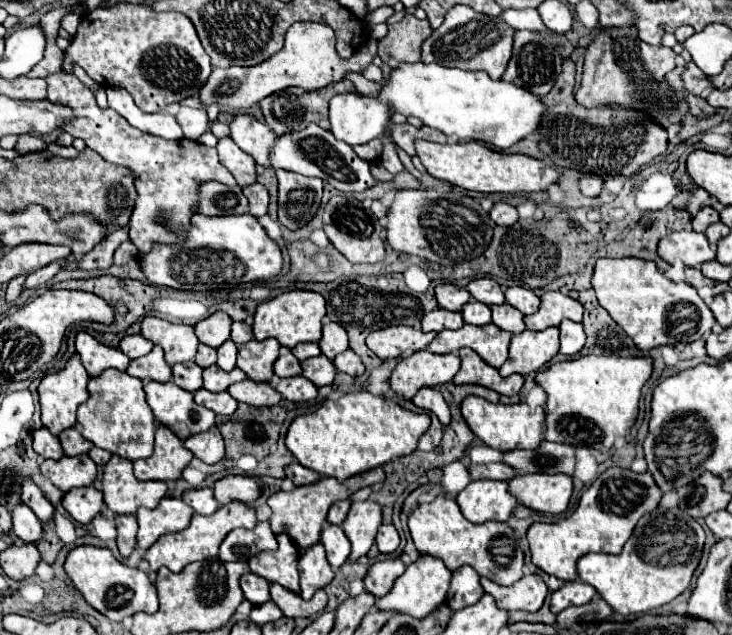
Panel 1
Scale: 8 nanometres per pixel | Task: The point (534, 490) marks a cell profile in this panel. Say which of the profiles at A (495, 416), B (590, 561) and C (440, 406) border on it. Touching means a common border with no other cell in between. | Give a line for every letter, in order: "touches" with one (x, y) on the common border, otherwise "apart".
A: apart
B: apart
C: apart

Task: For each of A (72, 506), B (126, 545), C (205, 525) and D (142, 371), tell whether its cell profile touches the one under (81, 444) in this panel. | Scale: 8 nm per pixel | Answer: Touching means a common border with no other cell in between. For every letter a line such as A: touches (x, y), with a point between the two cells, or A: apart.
A: apart
B: apart
C: apart
D: apart

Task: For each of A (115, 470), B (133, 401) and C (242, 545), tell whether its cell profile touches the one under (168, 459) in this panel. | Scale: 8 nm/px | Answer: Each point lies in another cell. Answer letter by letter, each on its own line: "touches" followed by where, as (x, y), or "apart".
A: touches (145, 480)
B: touches (153, 446)
C: apart

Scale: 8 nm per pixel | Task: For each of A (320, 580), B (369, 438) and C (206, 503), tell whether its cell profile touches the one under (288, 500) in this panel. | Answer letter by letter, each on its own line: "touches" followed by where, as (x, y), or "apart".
A: touches (310, 546)
B: touches (352, 475)
C: apart

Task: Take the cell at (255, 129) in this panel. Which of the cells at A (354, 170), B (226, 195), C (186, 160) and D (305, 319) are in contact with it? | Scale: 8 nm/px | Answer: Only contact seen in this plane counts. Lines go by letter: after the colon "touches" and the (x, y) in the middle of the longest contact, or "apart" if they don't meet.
A: touches (269, 150)
B: apart
C: apart
D: apart

